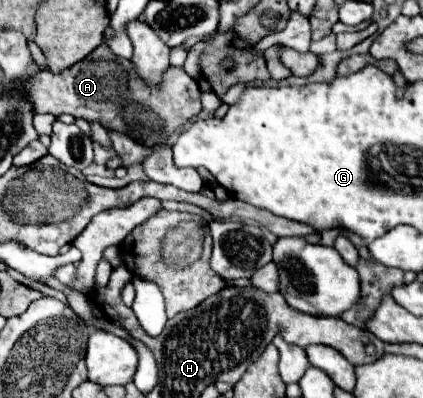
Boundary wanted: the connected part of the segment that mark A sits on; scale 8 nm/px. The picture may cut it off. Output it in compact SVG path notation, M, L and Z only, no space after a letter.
M98 46L62 74L50 74L48 70L38 72L32 80L24 82L24 90L34 104L36 114L72 114L74 118L84 118L88 122L94 120L110 130L120 130L146 146L164 144L172 132L200 112L200 88L182 68L170 66L162 86L148 88L144 82L138 82L130 60L114 58L106 46Z

